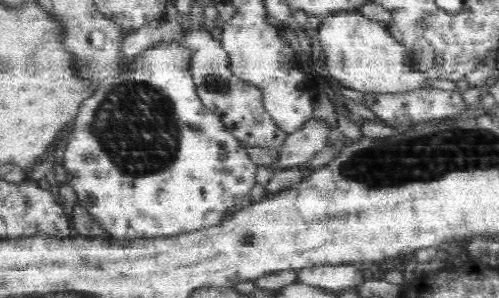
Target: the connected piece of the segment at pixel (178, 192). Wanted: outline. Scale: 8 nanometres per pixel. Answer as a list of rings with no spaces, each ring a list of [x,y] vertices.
[[[157,45],[138,54],[130,68],[123,75],[101,82],[97,92],[87,101],[78,115],[72,121],[67,144],[63,148],[63,168],[66,172],[66,184],[71,185],[77,194],[77,202],[90,210],[90,213],[100,220],[103,229],[112,238],[143,238],[143,236],[171,237],[182,233],[192,232],[202,227],[219,224],[225,216],[249,205],[251,188],[255,186],[257,165],[253,163],[247,149],[226,130],[223,122],[213,116],[203,106],[199,95],[196,94],[195,83],[188,68],[188,50],[184,45]]]

